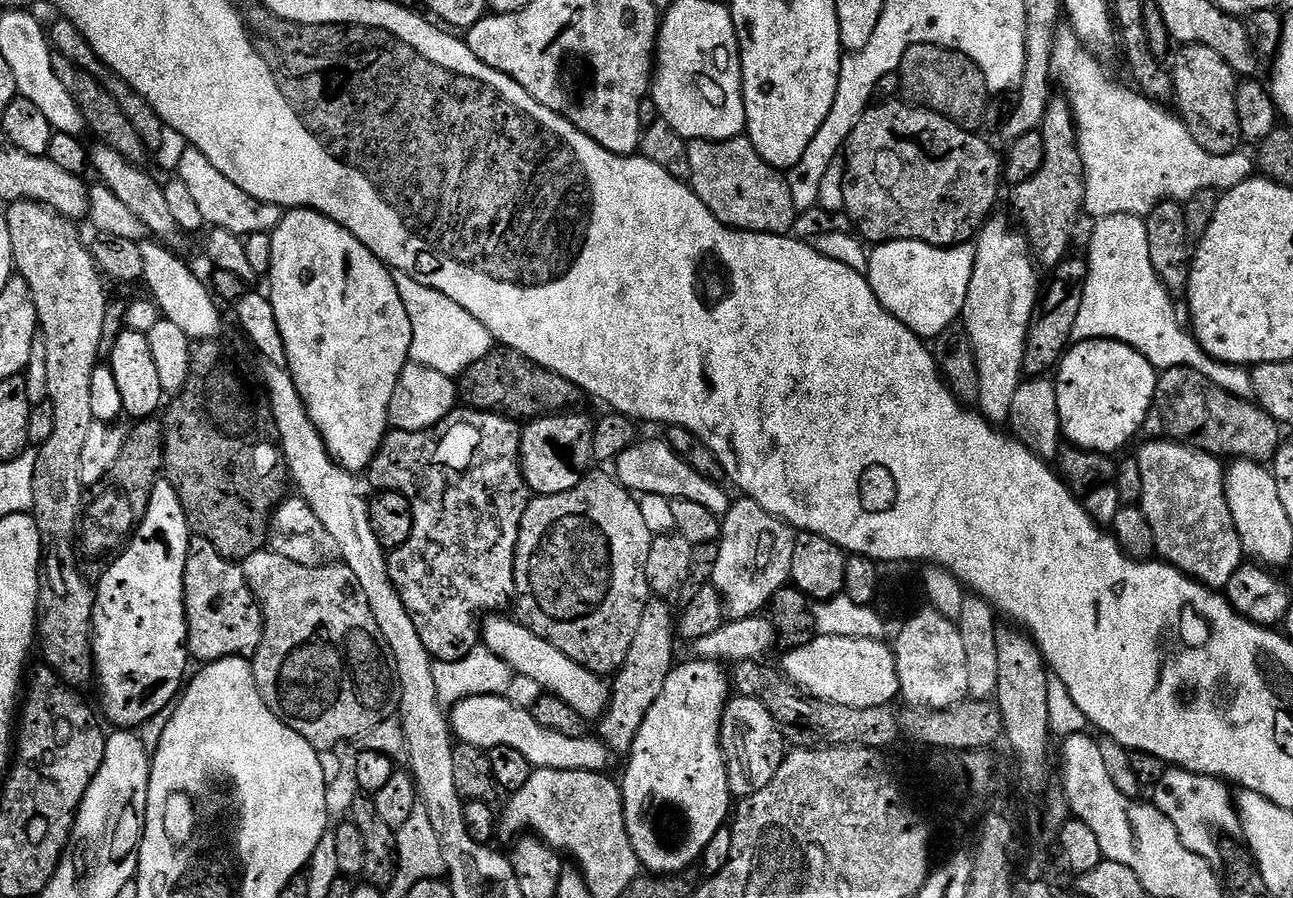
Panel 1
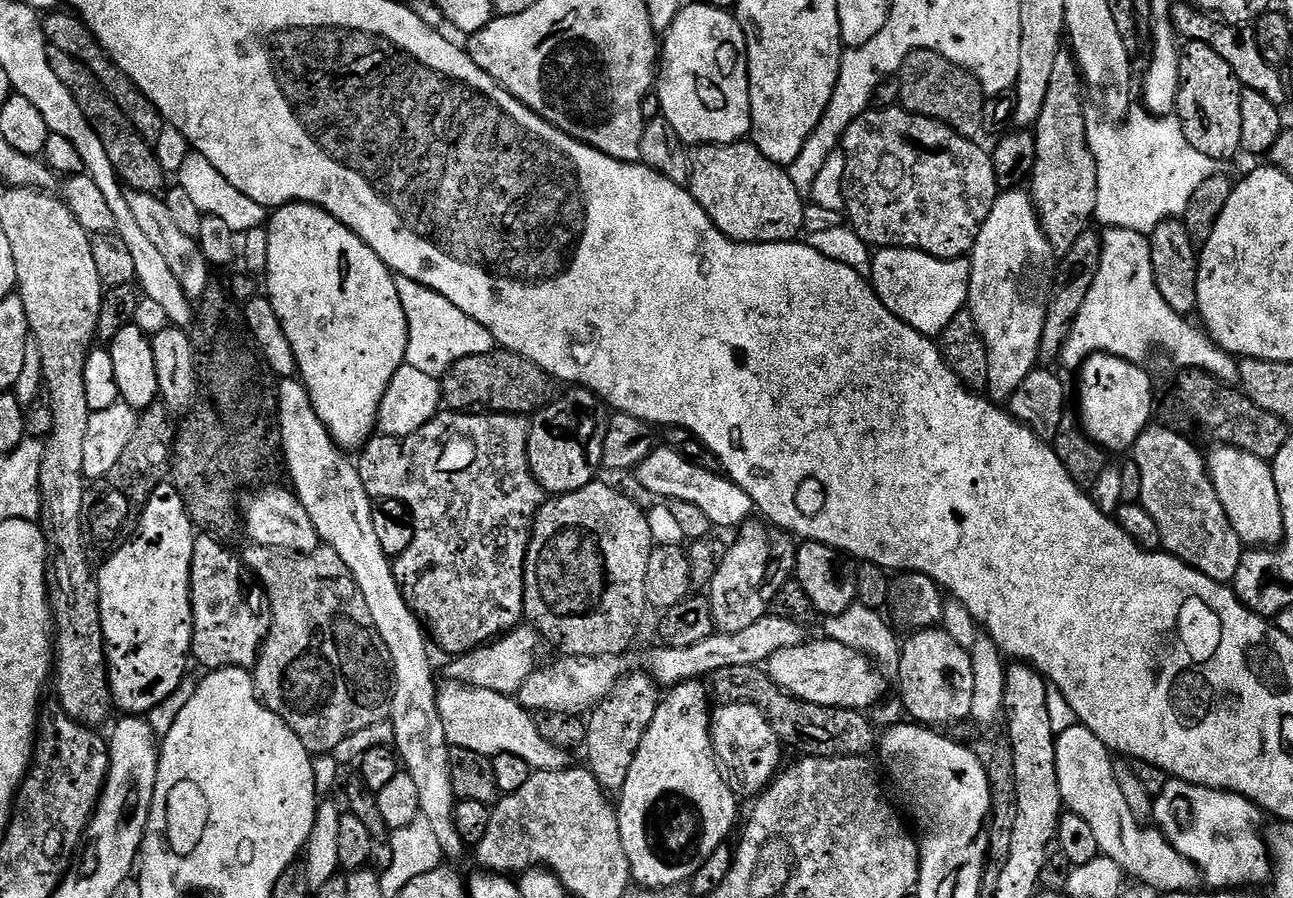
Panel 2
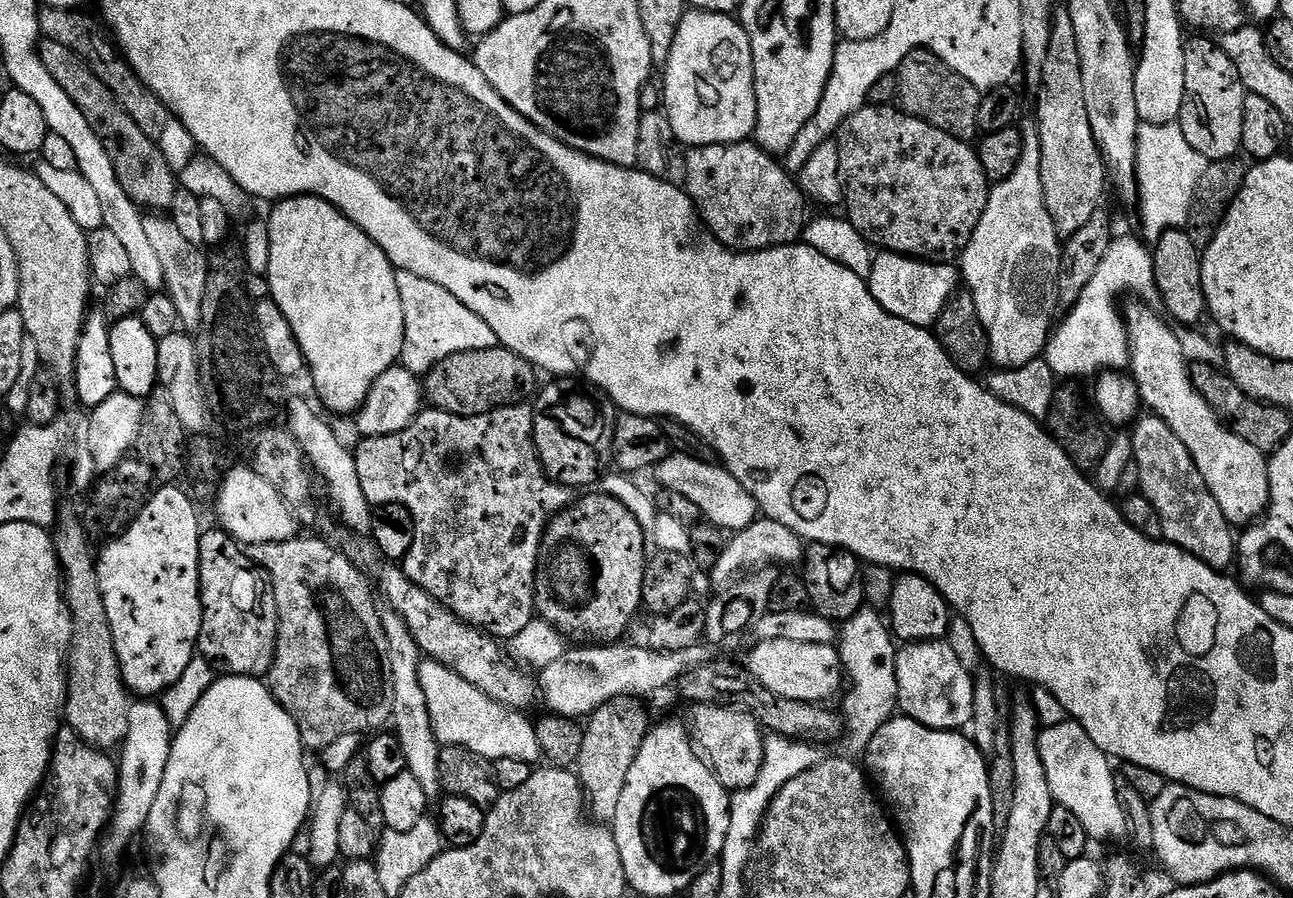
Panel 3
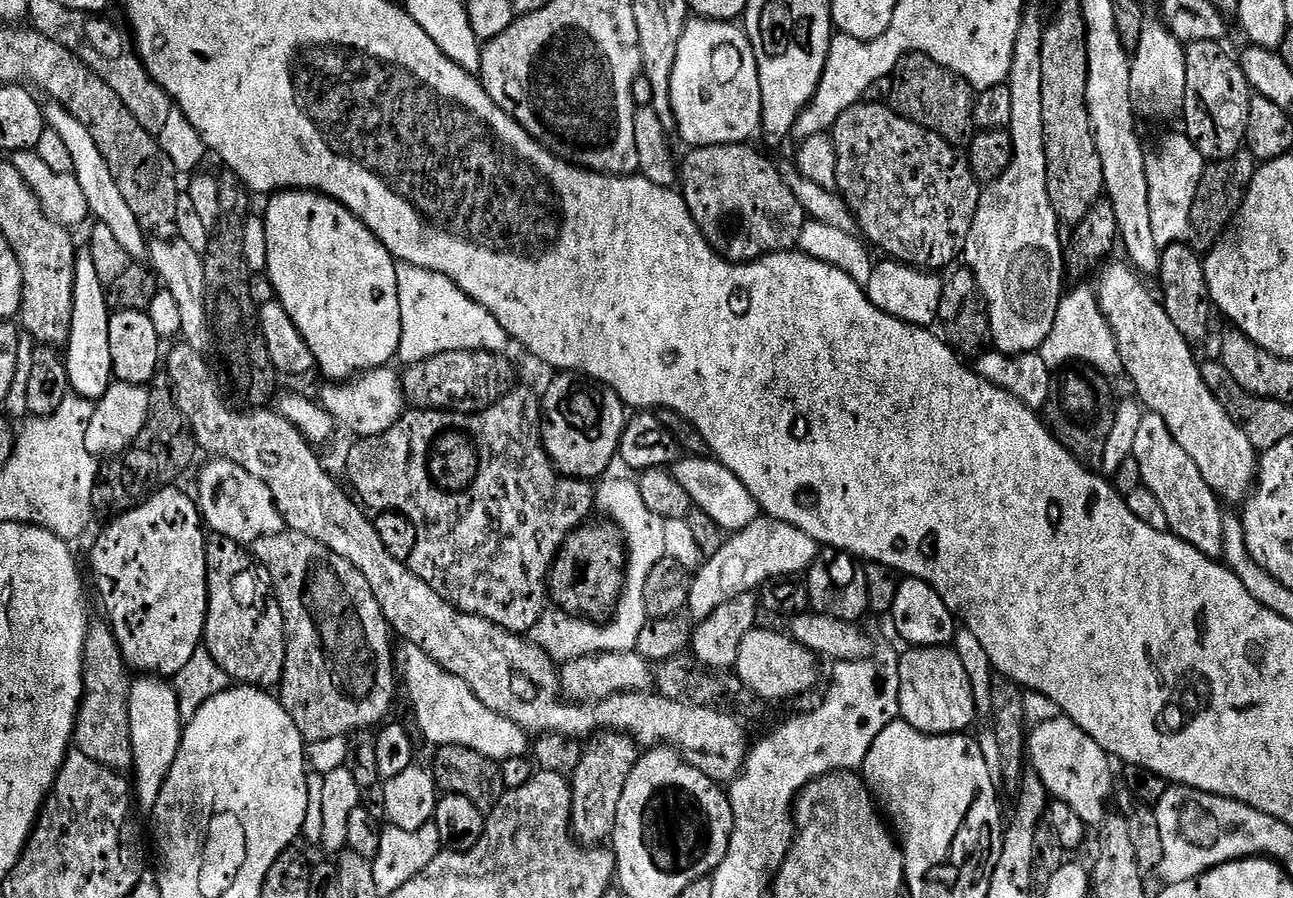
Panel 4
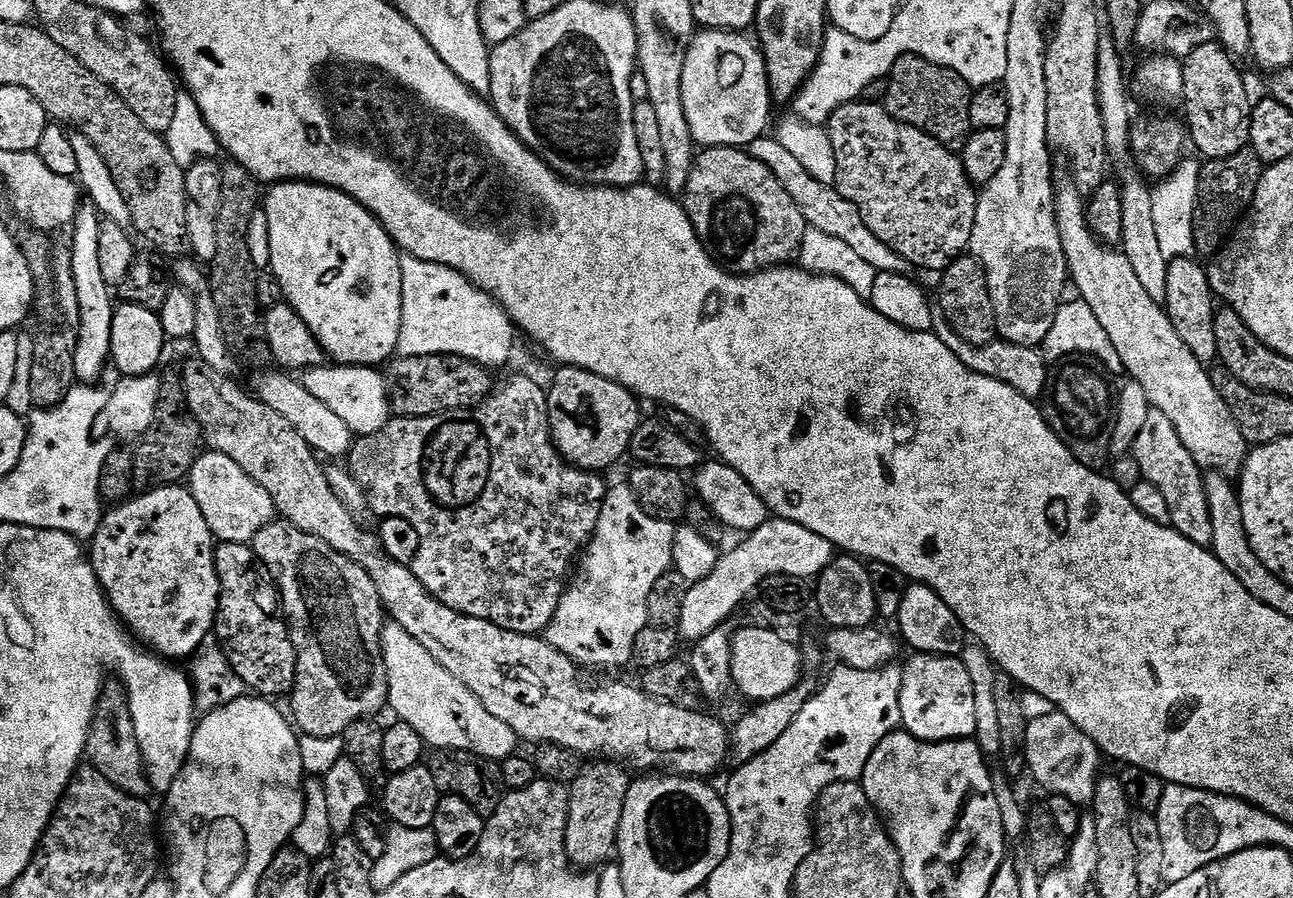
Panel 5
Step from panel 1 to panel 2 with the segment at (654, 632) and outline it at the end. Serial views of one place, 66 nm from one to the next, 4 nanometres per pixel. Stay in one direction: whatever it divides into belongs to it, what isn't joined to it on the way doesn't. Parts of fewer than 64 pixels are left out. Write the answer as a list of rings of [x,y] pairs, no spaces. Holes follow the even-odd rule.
[[[633,670],[617,682],[614,690],[610,690],[610,694],[606,694],[587,717],[586,764],[605,792],[616,794],[624,787],[626,774],[630,774],[630,766],[634,766],[634,754],[642,738],[646,738],[646,730],[650,730],[650,722],[654,722],[661,699],[661,685],[647,671]]]

